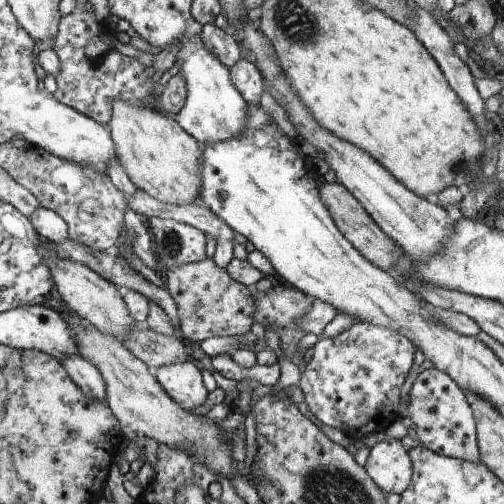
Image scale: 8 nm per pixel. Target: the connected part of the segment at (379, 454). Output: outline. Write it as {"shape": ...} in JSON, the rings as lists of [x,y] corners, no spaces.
{"shape":[[[386,437],[371,448],[366,465],[368,477],[384,492],[401,494],[412,481],[413,463],[405,441]]]}

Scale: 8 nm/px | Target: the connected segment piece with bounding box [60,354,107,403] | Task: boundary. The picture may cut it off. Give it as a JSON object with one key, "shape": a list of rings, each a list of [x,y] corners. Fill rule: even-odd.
{"shape":[[[78,354],[60,360],[75,384],[90,398],[106,403],[107,386],[93,363]]]}

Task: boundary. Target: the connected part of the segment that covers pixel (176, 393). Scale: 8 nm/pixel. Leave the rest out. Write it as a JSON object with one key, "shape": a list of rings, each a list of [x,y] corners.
{"shape":[[[187,361],[162,366],[156,378],[163,390],[184,410],[194,410],[204,405],[206,388],[202,384],[200,370],[194,364],[188,364]]]}

